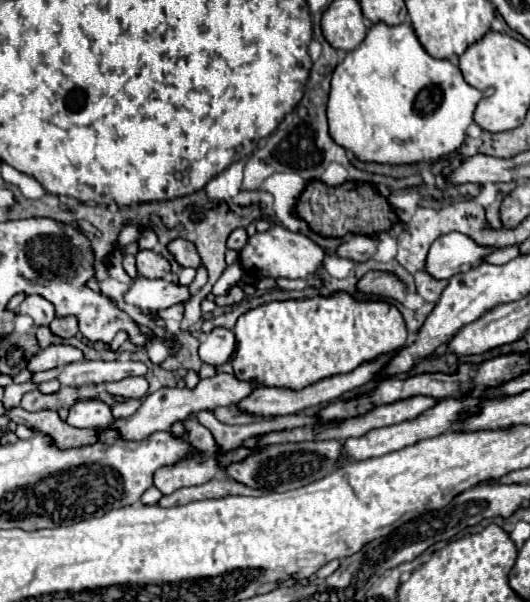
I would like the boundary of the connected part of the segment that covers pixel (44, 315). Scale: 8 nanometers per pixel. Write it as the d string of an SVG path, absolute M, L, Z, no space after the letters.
M33 294L33 296L27 296L19 304L19 314L31 316L33 322L35 322L35 326L49 326L51 320L55 318L55 308L41 294Z

